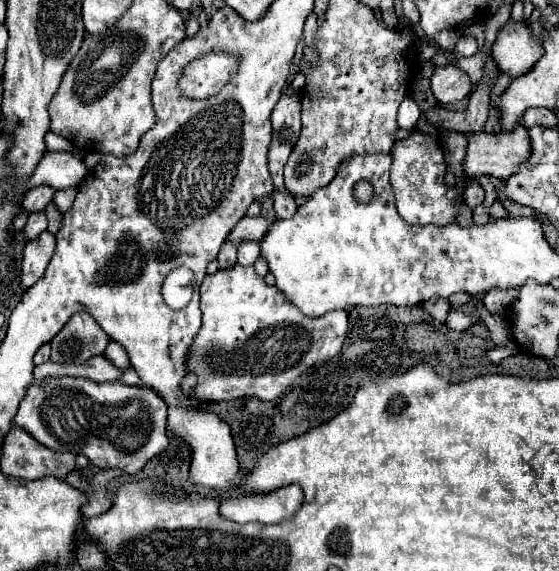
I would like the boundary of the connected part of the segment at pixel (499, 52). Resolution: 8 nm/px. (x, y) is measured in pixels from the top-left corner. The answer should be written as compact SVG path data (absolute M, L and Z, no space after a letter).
M507 22L493 44L493 60L511 78L525 74L543 54L539 40L533 38L527 24L511 24Z

